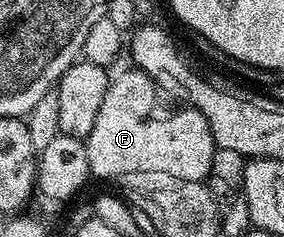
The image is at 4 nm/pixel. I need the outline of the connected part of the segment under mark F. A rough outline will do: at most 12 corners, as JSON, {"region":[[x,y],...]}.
{"region":[[109,80],[86,138],[93,178],[204,181],[218,146],[202,114],[155,121],[156,84]]}

